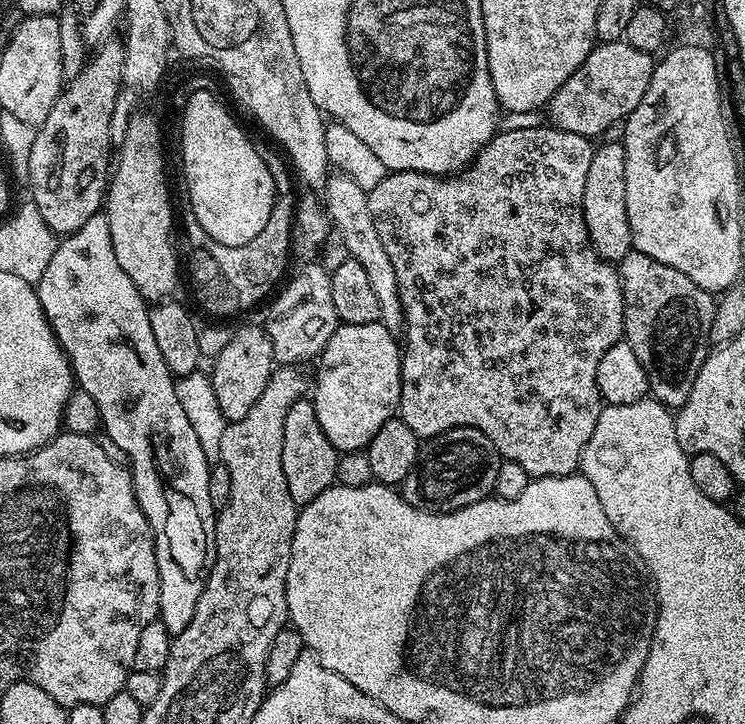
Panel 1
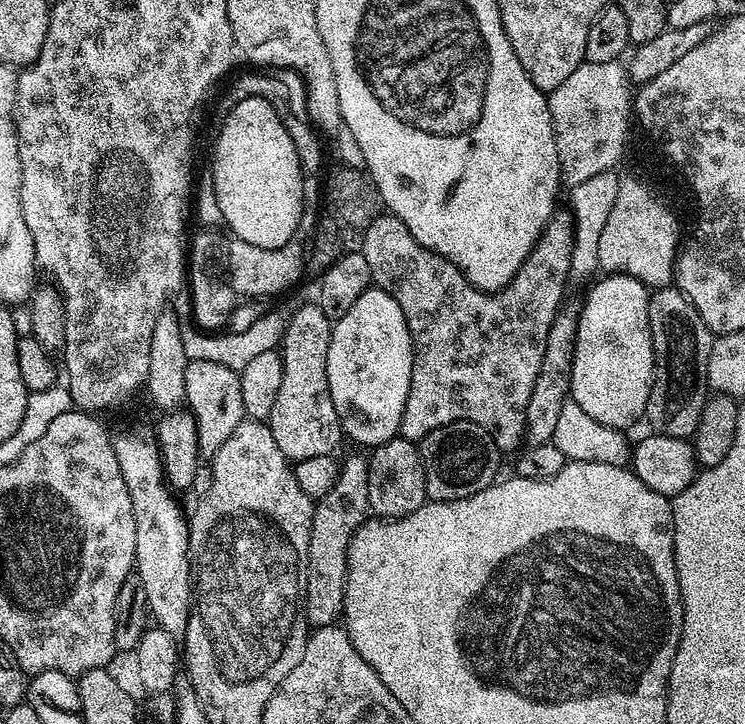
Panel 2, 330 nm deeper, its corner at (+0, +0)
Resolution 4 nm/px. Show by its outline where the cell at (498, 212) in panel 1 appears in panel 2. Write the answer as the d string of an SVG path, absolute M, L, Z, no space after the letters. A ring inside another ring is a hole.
M557 210L512 281L496 292L484 292L464 277L464 269L418 243L414 234L410 234L396 216L381 214L370 222L370 230L366 230L360 251L370 266L372 284L386 290L394 302L402 306L412 339L410 390L406 394L399 430L403 439L419 442L436 428L465 420L489 432L501 453L515 453L521 447L526 426L526 402L530 402L530 390L534 390L542 366L546 334L550 334L550 326L566 300L564 287L570 284L573 246L572 213Z

